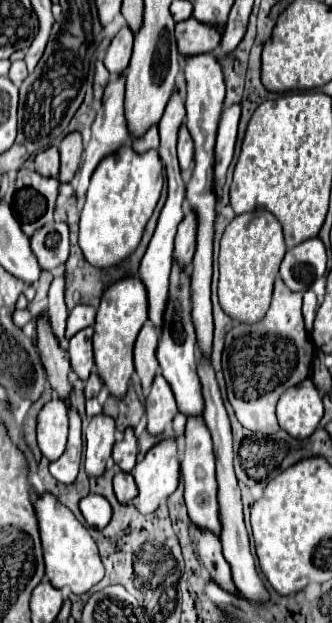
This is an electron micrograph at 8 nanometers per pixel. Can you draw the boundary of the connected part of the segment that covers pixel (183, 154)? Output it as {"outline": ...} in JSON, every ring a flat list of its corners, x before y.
{"outline":[[184,124,178,130,178,160,180,160,180,168,182,168,184,178,188,178,190,164,194,160,194,144,192,144,192,136]]}

